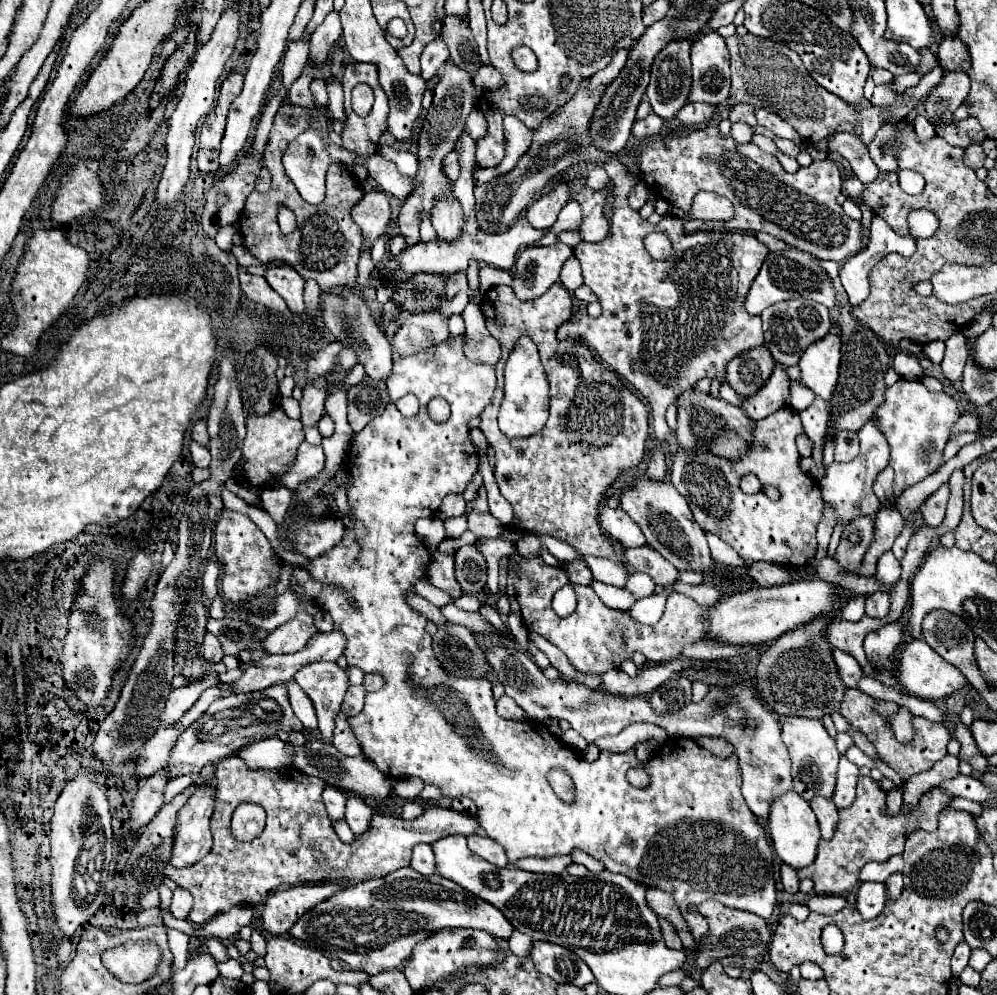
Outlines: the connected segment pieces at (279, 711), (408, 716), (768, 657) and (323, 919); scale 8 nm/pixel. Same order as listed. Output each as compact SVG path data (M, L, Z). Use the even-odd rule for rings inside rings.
M284 685L268 687L264 691L254 691L254 693L238 693L238 695L228 695L222 699L216 699L208 711L196 719L176 741L174 749L170 751L170 759L166 765L168 777L180 777L180 775L198 775L204 765L218 763L226 757L230 757L234 751L240 751L248 743L256 739L268 739L274 737L278 731L300 731L300 733L310 733L294 715L288 695L284 695Z
M464 335L450 337L448 341L410 357L398 357L394 353L394 367L386 381L390 397L396 401L414 393L420 401L420 411L414 417L402 417L396 405L388 405L384 415L376 417L368 427L354 435L344 463L352 477L348 487L350 515L342 515L334 509L334 515L344 521L346 533L336 547L302 565L302 569L322 585L322 593L314 597L316 605L330 613L334 629L346 637L344 657L348 659L348 665L384 677L384 687L368 693L364 709L348 719L356 739L360 741L362 753L388 777L414 775L420 777L424 785L436 785L444 797L472 799L478 807L476 821L490 839L504 847L510 865L522 857L568 855L578 847L602 861L612 873L624 873L646 887L658 887L672 893L680 903L680 911L696 941L704 937L708 923L704 915L692 913L690 907L708 899L768 919L776 903L774 855L766 831L744 803L740 767L734 754L720 759L702 749L694 739L669 738L660 747L658 755L644 763L644 769L650 775L650 785L646 789L636 789L626 781L626 771L630 767L640 767L640 759L634 751L600 751L600 757L588 763L580 753L548 733L544 723L502 719L496 713L488 679L452 677L440 667L440 663L436 663L432 637L424 631L424 621L428 619L412 609L404 599L406 593L414 591L416 581L426 579L426 569L432 557L430 549L416 537L414 523L420 517L432 517L446 495L464 493L472 475L478 471L478 455L470 441L468 421L478 417L492 401L492 391L496 387L494 367L470 363L464 357L462 339ZM434 397L446 399L452 407L452 415L444 423L436 423L428 417L426 407ZM348 597L358 603L356 609L348 603ZM552 767L564 769L574 779L576 801L572 805L562 803L546 781L546 773Z
M822 617L804 627L796 627L796 631L784 633L760 657L756 667L756 691L778 715L822 719L840 709L846 687L840 683L836 665L832 663L830 643L818 633L824 631L832 619L836 617Z
M404 867L386 875L386 879L370 879L340 889L330 899L306 911L288 933L314 949L338 957L354 971L378 975L398 969L410 957L412 947L424 941L424 935L442 927L484 929L500 939L510 939L514 931L496 907L470 895L458 883L442 875L424 877L412 871L412 867Z

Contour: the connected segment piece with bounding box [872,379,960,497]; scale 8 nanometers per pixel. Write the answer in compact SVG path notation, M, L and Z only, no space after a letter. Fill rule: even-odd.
M898 379L892 387L884 391L884 401L872 417L890 445L890 467L894 469L892 489L894 495L900 497L904 489L932 475L944 463L942 451L960 413L956 401L950 395L928 391L922 381Z

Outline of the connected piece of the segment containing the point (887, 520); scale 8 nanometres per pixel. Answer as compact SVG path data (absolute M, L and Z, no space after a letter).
M882 506L875 515L875 532L871 548L864 556L864 563L858 571L858 575L874 575L876 573L876 563L880 555L892 549L896 537L904 529L904 517L898 513L896 507Z

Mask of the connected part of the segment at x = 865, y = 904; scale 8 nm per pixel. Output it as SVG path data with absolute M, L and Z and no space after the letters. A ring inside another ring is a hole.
M874 881L860 883L856 907L862 911L864 919L874 919L878 913L882 913L884 897L886 897L884 883L874 883Z

